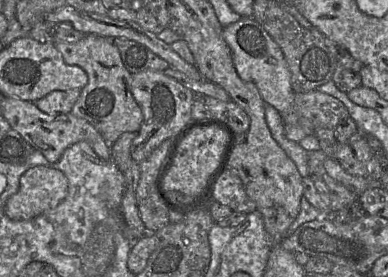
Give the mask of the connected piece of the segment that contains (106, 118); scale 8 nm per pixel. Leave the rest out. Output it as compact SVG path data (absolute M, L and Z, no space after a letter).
M87 34L77 42L59 42L54 46L67 65L79 66L88 76L88 83L81 90L71 113L89 122L110 147L123 133L138 133L143 113L132 95L133 74L124 66L120 52L112 39Z

